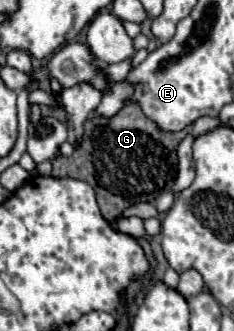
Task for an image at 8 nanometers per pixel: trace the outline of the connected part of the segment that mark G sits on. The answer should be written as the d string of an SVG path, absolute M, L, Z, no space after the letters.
M128 102L112 118L90 118L84 124L84 140L78 142L72 156L56 156L52 160L54 178L76 178L88 182L94 192L102 216L112 222L116 220L130 204L154 202L162 192L170 192L178 172L176 148L180 140L192 132L192 126L186 126L180 132L164 132L156 122L144 116L142 108L136 102Z

